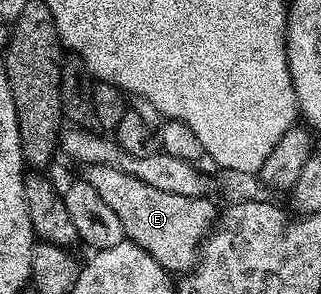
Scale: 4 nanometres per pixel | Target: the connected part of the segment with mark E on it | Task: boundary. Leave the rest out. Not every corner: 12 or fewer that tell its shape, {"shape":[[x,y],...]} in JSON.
{"shape":[[112,166],[85,181],[123,236],[172,276],[217,222],[210,197],[173,196]]}

